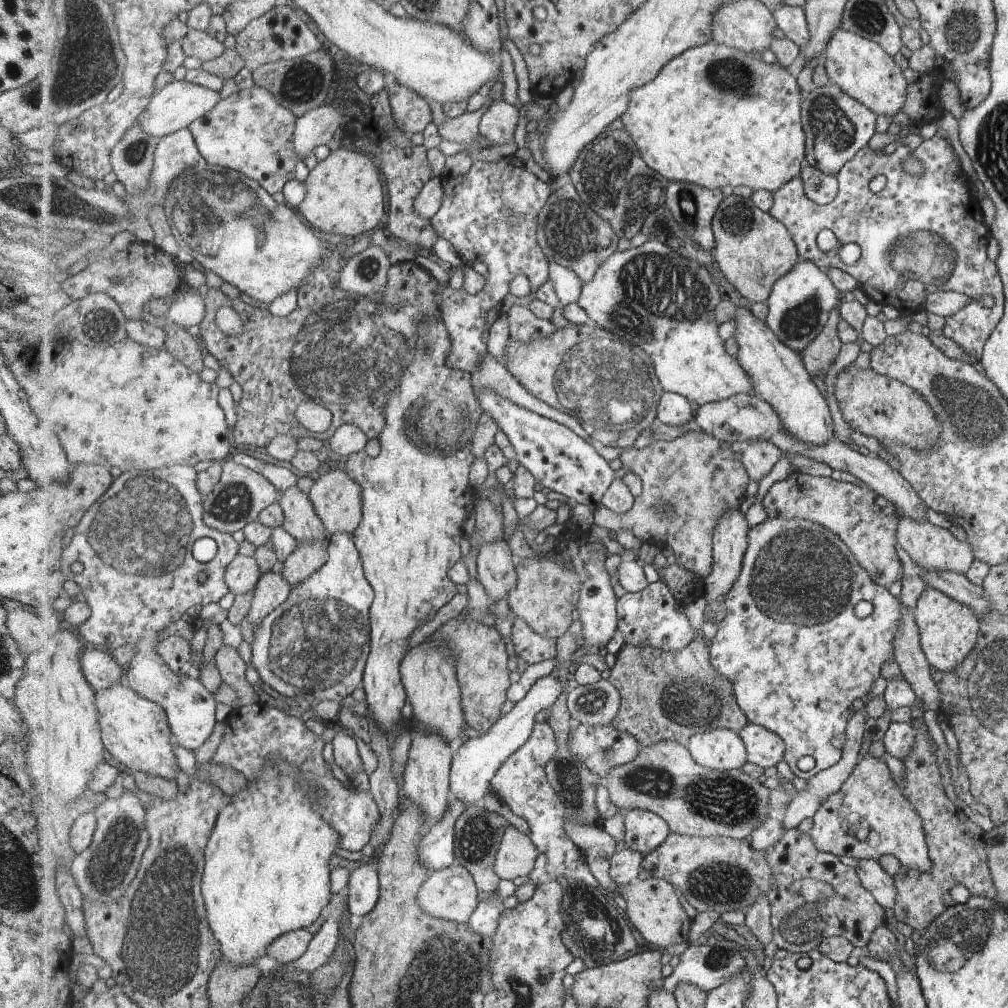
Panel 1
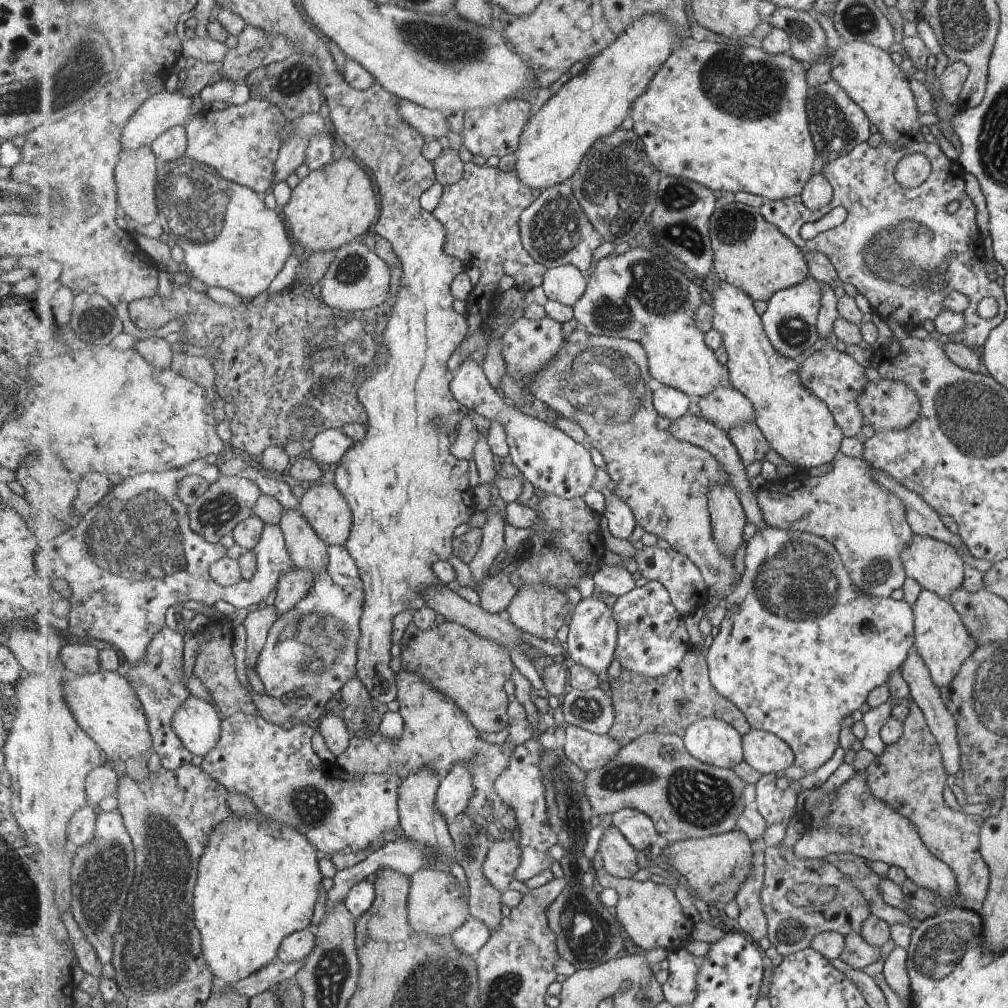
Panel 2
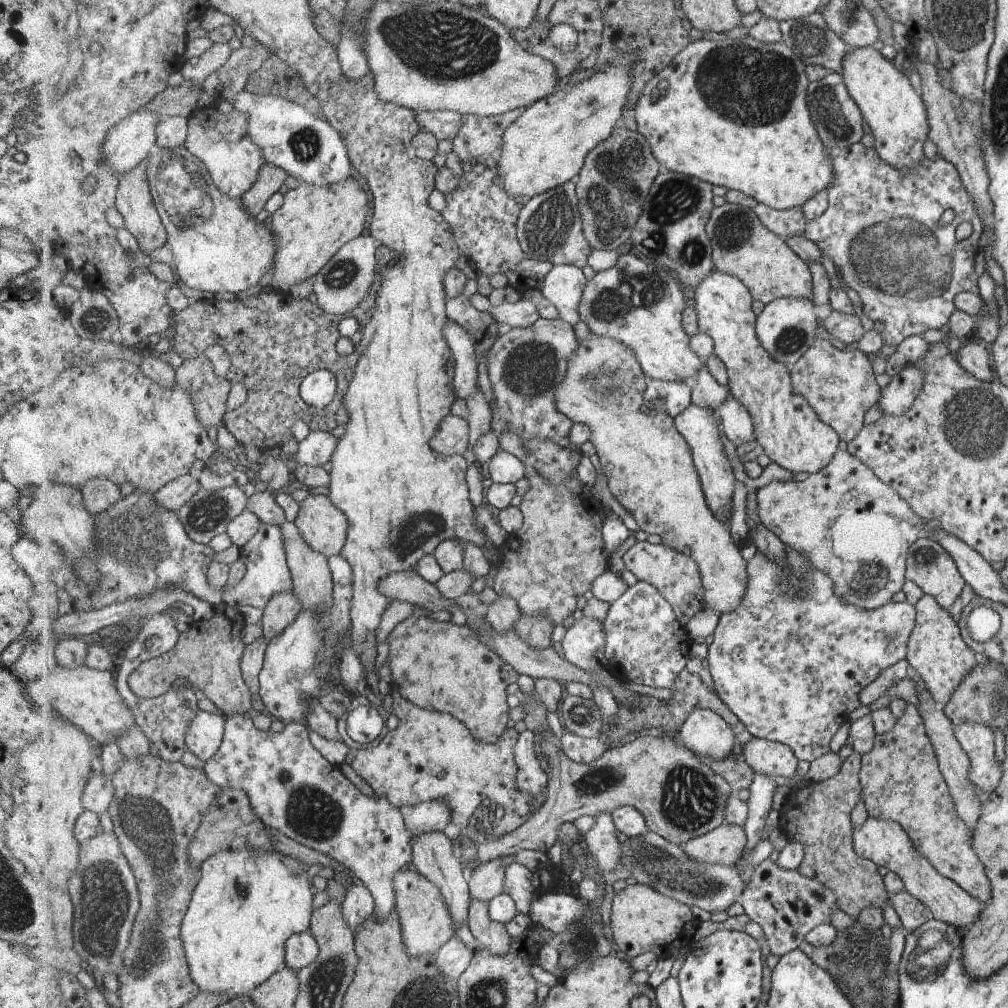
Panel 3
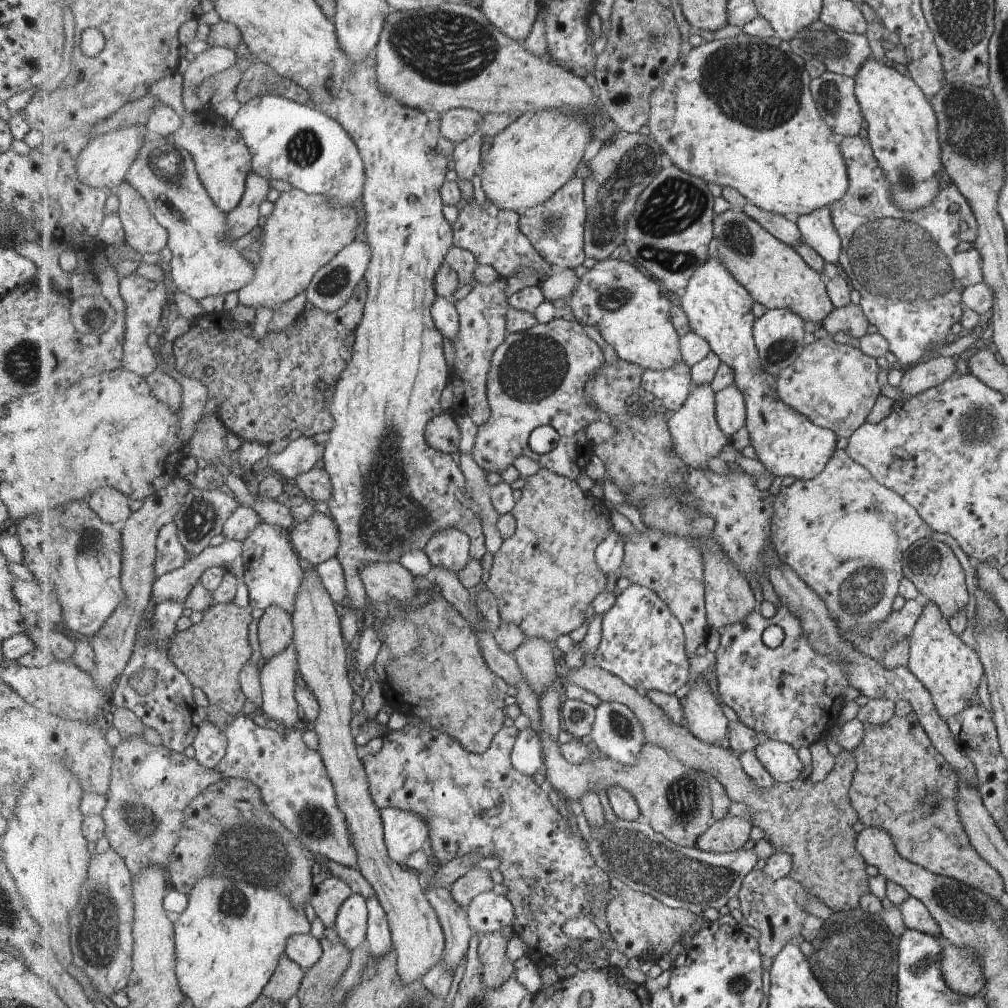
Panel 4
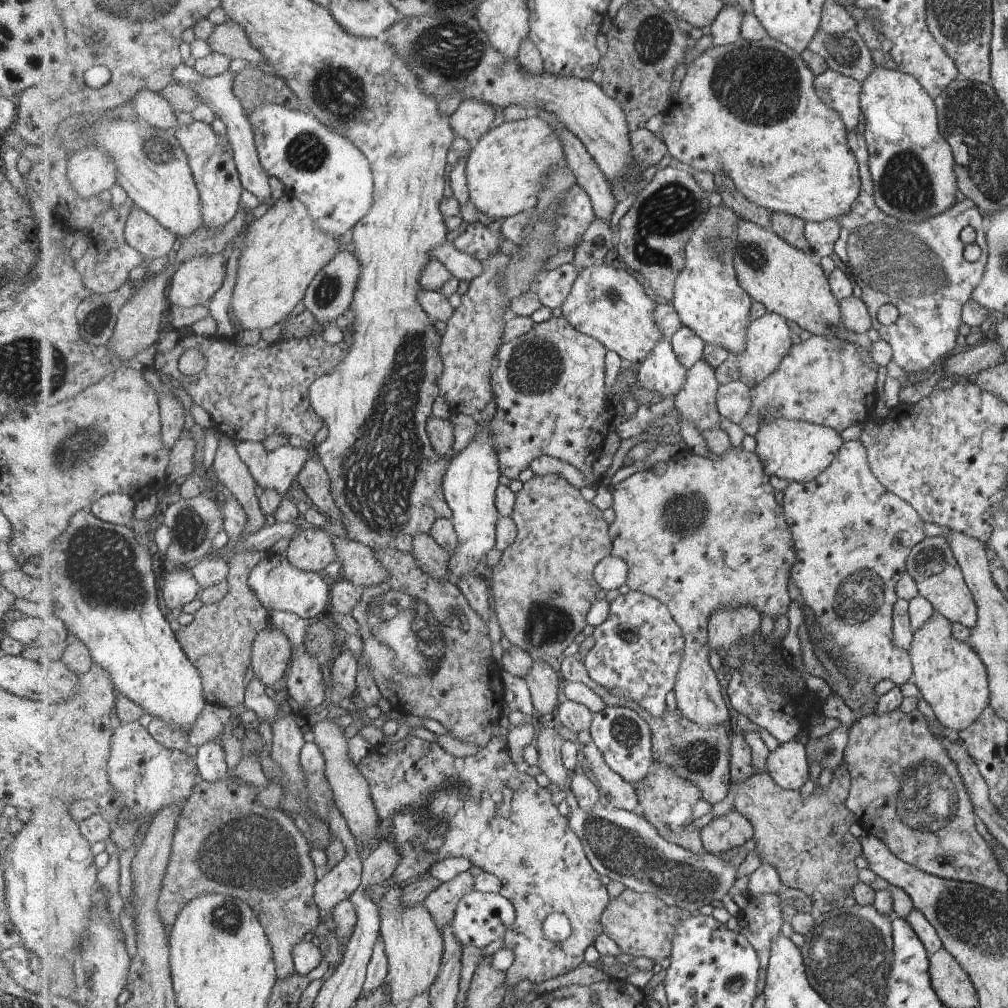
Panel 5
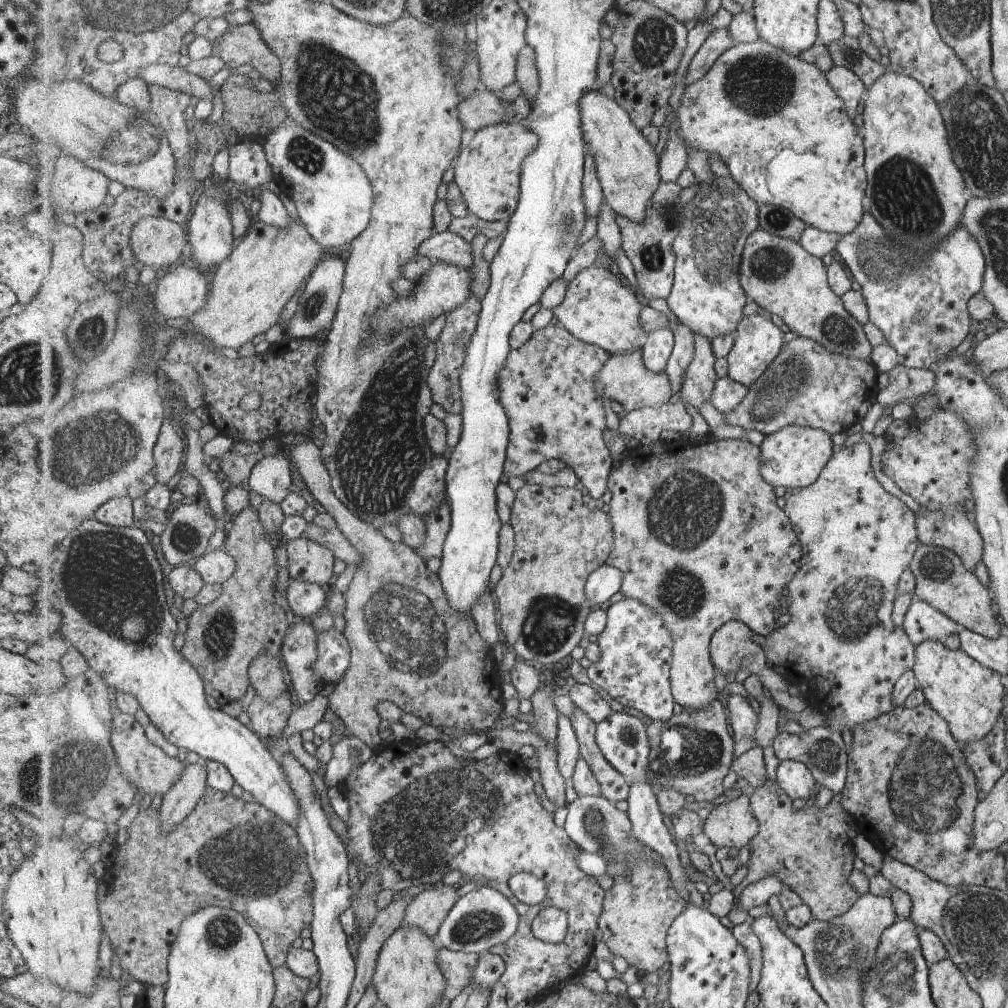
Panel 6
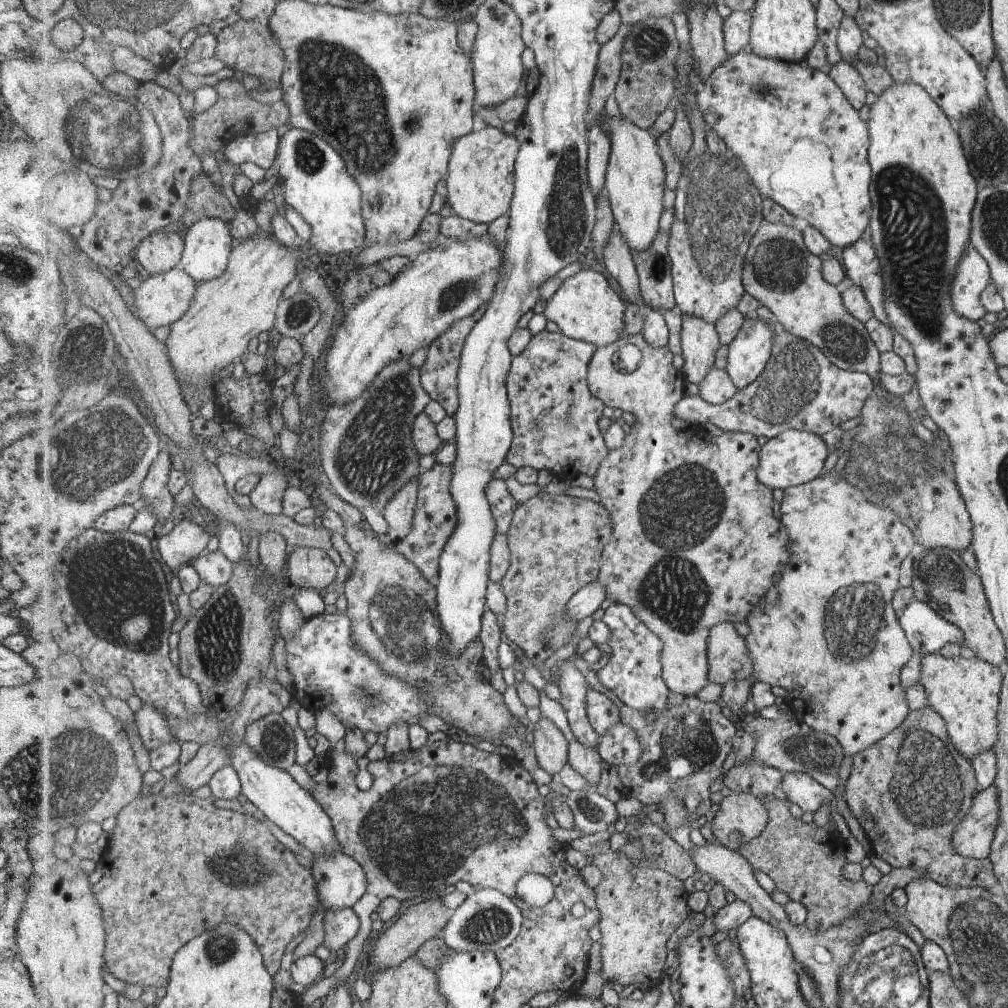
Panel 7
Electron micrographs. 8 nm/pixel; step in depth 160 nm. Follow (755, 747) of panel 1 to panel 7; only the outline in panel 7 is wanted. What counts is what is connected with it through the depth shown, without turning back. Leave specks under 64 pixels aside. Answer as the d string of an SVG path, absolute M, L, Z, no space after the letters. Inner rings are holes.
M805 772L784 773L782 787L790 803L799 806L803 813L814 814L823 805L830 808L831 801L835 799L831 790Z

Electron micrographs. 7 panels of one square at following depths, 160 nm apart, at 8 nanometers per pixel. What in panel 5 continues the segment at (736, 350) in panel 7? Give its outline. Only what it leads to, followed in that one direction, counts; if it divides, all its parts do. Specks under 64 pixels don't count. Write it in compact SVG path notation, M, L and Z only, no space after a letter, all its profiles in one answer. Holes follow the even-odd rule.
M767 311L762 317L755 319L749 325L746 351L735 357L742 374L742 380L745 380L751 387L753 387L753 384L763 382L780 367L793 346L791 326L789 326L787 319L779 313Z

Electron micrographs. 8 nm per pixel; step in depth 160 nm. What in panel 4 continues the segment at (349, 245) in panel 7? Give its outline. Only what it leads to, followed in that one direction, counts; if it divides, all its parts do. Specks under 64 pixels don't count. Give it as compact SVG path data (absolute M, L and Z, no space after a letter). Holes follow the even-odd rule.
M283 95L257 96L242 104L230 123L241 132L247 146L252 150L252 168L256 173L269 180L289 180L295 188L301 188L307 194L329 197L334 205L351 205L357 198L363 198L366 170L352 135L337 119L314 104L299 104Z

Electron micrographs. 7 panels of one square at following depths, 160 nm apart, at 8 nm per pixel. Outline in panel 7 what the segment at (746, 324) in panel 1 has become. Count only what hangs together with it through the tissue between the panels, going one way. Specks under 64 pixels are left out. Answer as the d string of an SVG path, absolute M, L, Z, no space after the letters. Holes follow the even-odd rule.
M705 152L683 168L674 203L674 223L670 228L668 250L672 262L674 294L682 314L699 316L716 324L721 316L737 308L745 296L744 270L746 255L764 221L764 196L753 184L745 162L730 152L710 154ZM787 430L777 438L769 439L762 447L758 478L768 488L781 490L812 482L821 476L829 454L830 447L820 435L813 434L812 431Z

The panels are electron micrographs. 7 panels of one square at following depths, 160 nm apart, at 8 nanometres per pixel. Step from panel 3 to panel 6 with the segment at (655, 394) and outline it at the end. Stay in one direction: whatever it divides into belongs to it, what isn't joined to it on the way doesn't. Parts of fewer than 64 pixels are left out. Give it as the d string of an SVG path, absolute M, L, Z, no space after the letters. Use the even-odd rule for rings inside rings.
M657 329L650 332L643 346L644 361L648 369L656 373L665 373L675 343L674 331Z

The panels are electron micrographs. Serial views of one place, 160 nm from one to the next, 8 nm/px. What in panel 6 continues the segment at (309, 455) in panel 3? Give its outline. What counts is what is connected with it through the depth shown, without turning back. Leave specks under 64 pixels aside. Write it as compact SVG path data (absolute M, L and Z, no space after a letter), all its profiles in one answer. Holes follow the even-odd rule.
M278 451L267 455L265 452L265 456L253 469L250 478L251 489L264 499L281 504L291 494L292 462L288 453Z

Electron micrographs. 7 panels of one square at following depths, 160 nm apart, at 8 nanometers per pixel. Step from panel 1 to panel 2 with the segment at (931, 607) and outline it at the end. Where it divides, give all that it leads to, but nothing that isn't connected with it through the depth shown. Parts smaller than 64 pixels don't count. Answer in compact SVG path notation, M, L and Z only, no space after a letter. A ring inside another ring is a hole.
M924 588L916 598L912 606L912 615L914 618L913 636L915 640L912 649L924 659L925 666L928 667L932 681L939 688L948 685L952 678L958 674L960 666L963 664L969 654L975 648L973 634L967 634L963 621L956 609L940 595Z

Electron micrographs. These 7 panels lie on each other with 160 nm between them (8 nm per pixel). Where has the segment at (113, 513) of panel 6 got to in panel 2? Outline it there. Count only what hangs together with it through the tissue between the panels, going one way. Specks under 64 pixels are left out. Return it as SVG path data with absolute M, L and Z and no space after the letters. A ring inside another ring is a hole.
M91 472L81 480L81 490L73 503L73 514L81 518L87 515L92 508L95 508L105 496L110 494L110 490L115 488L111 480L105 474Z

